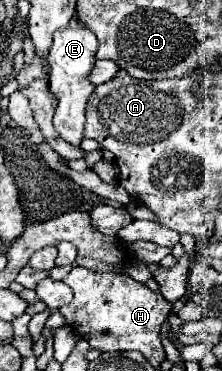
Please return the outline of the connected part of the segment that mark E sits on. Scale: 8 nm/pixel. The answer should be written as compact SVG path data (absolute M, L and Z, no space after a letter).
M73 18L73 22L67 28L61 28L55 32L53 46L49 52L49 64L51 64L51 74L49 74L49 88L53 96L57 98L57 108L55 108L55 118L53 124L57 132L61 134L63 140L67 140L73 146L79 146L83 140L83 124L85 124L85 104L95 86L87 80L93 64L95 64L95 52L97 52L97 38L93 36L91 30L83 28L79 20Z

